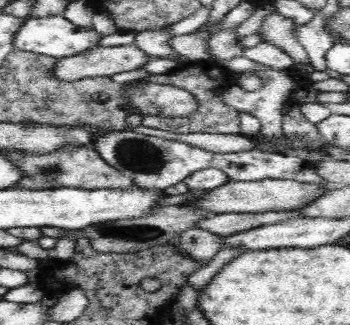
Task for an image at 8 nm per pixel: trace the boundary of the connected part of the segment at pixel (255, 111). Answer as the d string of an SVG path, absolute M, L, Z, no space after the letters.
M246 56L233 57L232 59L224 60L220 63L220 66L224 69L224 71L229 71L230 73L235 72L240 74L256 74L256 76L262 77L262 80L264 80L264 86L261 89L258 89L258 91L242 92L241 88L237 84L232 83L227 88L218 89L218 94L220 94L220 98L222 98L222 102L224 102L226 106L236 110L236 112L238 113L250 113L252 114L252 116L258 119L258 122L260 122L260 126L262 127L260 130L260 134L256 137L256 143L254 143L256 149L259 149L260 151L266 153L282 154L282 152L276 152L276 149L282 149L280 148L280 146L278 146L278 137L283 134L283 114L281 110L285 107L285 104L290 101L292 91L294 91L294 86L293 84L291 84L291 75L289 73L289 69L282 70L272 68L270 66L255 62L254 60L250 60L246 58Z

